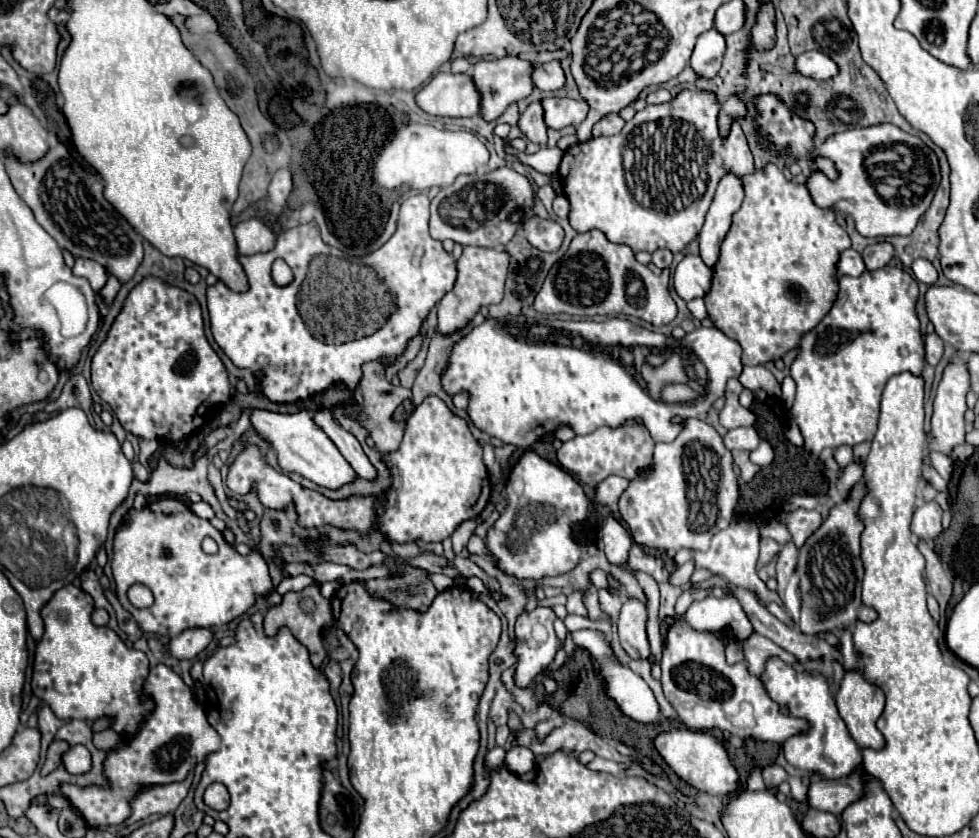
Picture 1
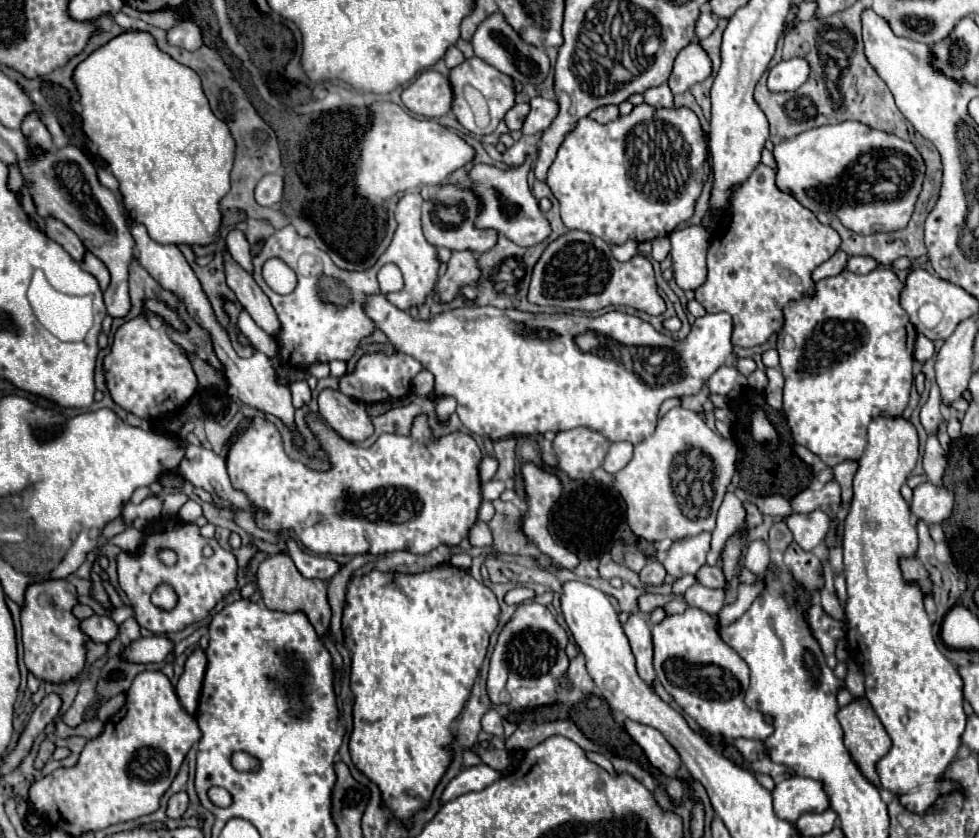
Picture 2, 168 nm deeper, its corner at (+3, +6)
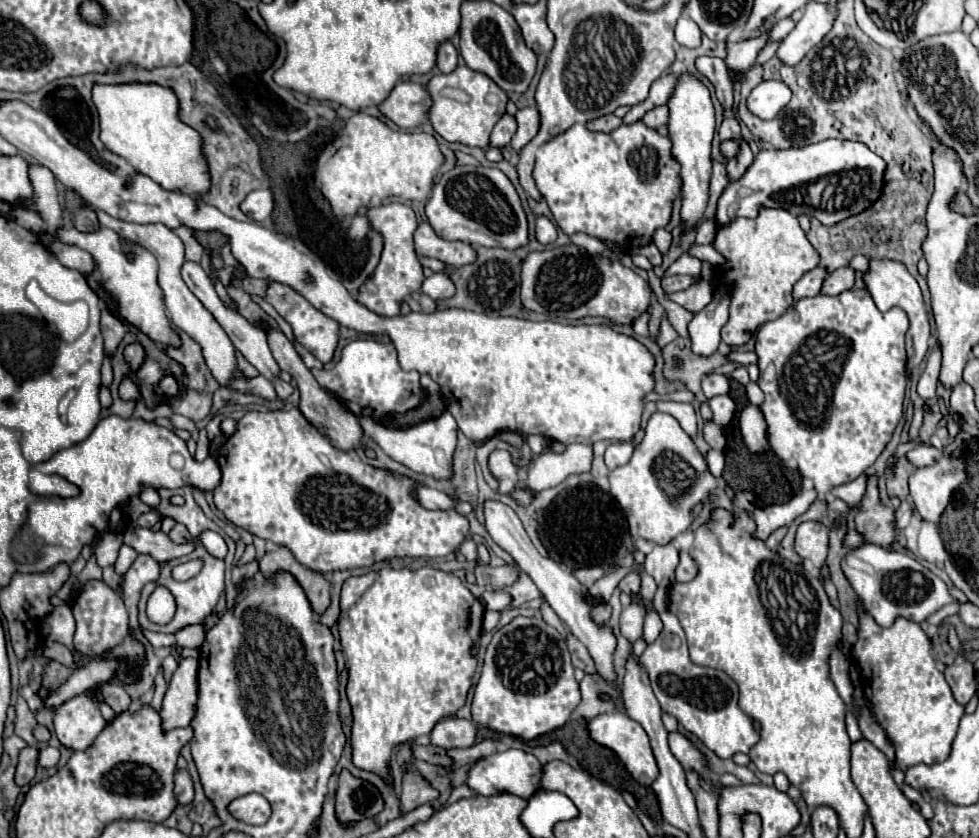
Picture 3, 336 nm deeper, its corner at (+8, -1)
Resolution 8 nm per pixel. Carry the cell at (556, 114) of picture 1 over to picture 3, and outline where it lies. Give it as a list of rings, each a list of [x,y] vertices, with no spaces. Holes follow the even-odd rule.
[[[521,108],[521,110],[517,110],[515,118],[517,118],[517,132],[515,132],[513,140],[511,140],[511,148],[515,152],[519,152],[539,132],[541,118],[539,118],[539,110],[537,108]]]

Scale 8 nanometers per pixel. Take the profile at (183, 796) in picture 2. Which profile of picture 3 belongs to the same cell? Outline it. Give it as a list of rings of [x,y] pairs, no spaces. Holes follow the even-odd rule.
[[[177,770],[175,772],[175,798],[179,806],[187,806],[193,802],[193,782],[189,778],[187,770]]]

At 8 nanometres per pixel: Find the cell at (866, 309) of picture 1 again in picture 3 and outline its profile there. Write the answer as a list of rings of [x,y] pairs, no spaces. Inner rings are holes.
[[[869,290],[801,298],[783,316],[759,328],[755,352],[761,372],[759,386],[765,392],[761,412],[769,426],[769,444],[781,460],[797,458],[801,474],[833,474],[831,482],[817,482],[819,500],[825,500],[831,488],[855,480],[873,466],[903,418],[907,328],[907,314],[903,310],[879,312]]]

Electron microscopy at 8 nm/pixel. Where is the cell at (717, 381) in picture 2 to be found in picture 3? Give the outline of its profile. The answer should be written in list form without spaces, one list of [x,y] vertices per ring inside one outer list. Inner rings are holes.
[[[707,374],[703,378],[703,392],[707,398],[715,398],[719,394],[729,394],[729,378],[723,374]]]

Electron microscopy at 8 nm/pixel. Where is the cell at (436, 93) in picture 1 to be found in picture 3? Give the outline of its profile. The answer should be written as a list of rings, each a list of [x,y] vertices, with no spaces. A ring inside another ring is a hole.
[[[399,82],[391,96],[379,106],[385,116],[389,116],[401,128],[421,126],[429,118],[431,96],[423,84]]]

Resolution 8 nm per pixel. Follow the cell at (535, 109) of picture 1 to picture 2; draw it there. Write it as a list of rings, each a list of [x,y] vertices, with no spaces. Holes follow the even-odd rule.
[[[516,103],[516,105],[506,113],[504,123],[508,125],[508,129],[510,129],[510,131],[516,131],[516,129],[520,129],[520,127],[522,127],[524,117],[528,115],[528,109],[530,109],[530,105],[528,105],[528,103]]]

